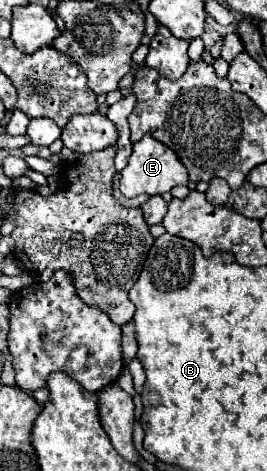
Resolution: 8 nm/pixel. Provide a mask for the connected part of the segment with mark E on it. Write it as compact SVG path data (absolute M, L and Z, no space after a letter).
M145 135L139 143L133 145L133 153L129 157L129 163L121 171L119 191L125 197L137 197L141 193L145 193L145 195L163 195L163 193L171 191L175 185L187 185L187 183L189 183L187 169L183 167L183 163L179 163L177 155L167 145L159 143L155 137Z

